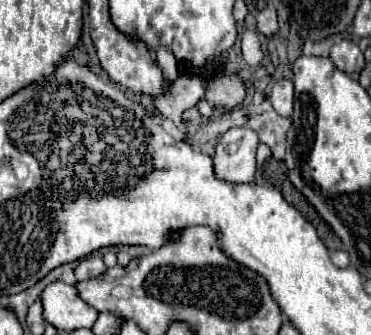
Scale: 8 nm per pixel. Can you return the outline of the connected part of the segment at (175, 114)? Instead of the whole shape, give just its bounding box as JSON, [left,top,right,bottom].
[155,75,207,135]

